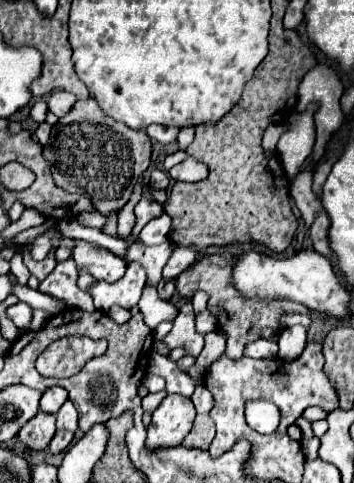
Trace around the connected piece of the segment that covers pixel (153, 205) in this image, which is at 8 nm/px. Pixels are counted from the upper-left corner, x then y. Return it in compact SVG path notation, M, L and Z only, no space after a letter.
M142 197L135 206L134 213L136 216L136 225L133 228L133 237L135 239L135 243L142 244L139 239L139 233L143 226L145 226L145 224L152 218L160 216L163 213L163 208L161 204L151 201L146 197Z

